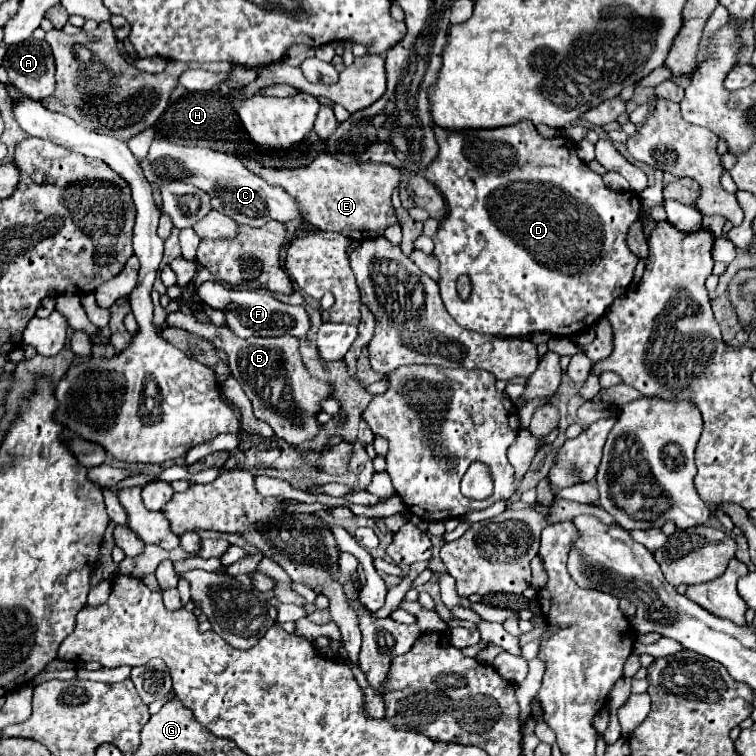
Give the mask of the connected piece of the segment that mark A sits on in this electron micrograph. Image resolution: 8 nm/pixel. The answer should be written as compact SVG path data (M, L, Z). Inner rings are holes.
M28 39L10 45L4 55L4 67L10 85L18 87L22 95L42 101L56 89L54 83L54 57L46 41Z

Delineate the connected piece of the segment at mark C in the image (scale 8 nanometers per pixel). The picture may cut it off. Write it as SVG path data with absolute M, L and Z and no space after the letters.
M154 139L148 155L140 161L140 167L146 179L154 185L162 185L164 181L186 181L204 189L206 193L216 197L212 199L212 207L232 217L240 225L262 227L268 221L288 223L294 219L302 219L298 201L294 201L290 193L262 181L262 177L258 177L256 173L246 171L246 165L242 165L240 159L226 153L218 153L206 147L184 147L166 139Z

